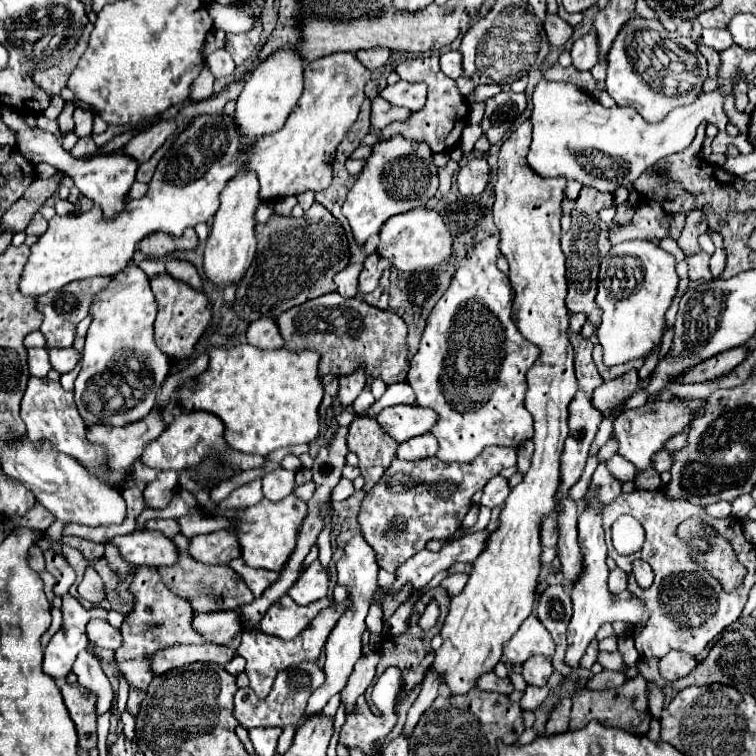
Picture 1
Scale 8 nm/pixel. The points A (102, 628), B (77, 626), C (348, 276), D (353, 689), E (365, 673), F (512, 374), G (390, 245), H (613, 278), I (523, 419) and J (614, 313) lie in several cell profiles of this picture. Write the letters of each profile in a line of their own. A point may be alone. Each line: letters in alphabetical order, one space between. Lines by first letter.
A
B
C
D E
F I
G
H J

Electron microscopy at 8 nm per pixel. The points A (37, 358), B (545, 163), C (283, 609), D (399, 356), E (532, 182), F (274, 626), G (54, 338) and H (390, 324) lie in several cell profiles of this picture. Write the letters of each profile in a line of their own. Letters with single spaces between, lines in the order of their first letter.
A
B
C F
D H
E
G

